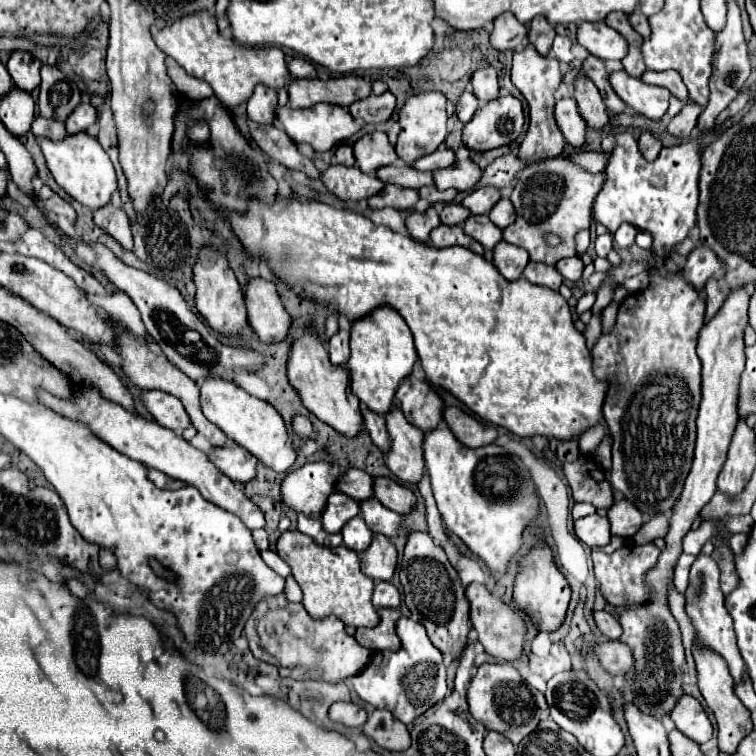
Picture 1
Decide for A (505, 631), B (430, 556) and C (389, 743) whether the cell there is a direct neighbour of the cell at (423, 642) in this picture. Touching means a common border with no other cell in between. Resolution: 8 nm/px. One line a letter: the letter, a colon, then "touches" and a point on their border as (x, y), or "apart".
A: apart
B: touches (428, 637)
C: touches (392, 715)

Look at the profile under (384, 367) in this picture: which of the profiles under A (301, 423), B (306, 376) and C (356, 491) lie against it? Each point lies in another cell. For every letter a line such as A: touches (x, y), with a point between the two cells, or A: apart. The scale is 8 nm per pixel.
A: apart
B: touches (350, 388)
C: apart

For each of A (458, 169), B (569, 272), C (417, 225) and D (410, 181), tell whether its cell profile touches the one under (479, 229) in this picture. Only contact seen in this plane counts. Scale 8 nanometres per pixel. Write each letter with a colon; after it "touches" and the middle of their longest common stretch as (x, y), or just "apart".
A: apart
B: apart
C: apart
D: apart

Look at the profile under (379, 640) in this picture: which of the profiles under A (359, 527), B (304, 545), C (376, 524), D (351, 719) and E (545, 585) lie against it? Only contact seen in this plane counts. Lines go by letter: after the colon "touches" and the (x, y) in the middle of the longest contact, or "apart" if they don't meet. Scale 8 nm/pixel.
A: apart
B: touches (378, 620)
C: apart
D: apart
E: apart

